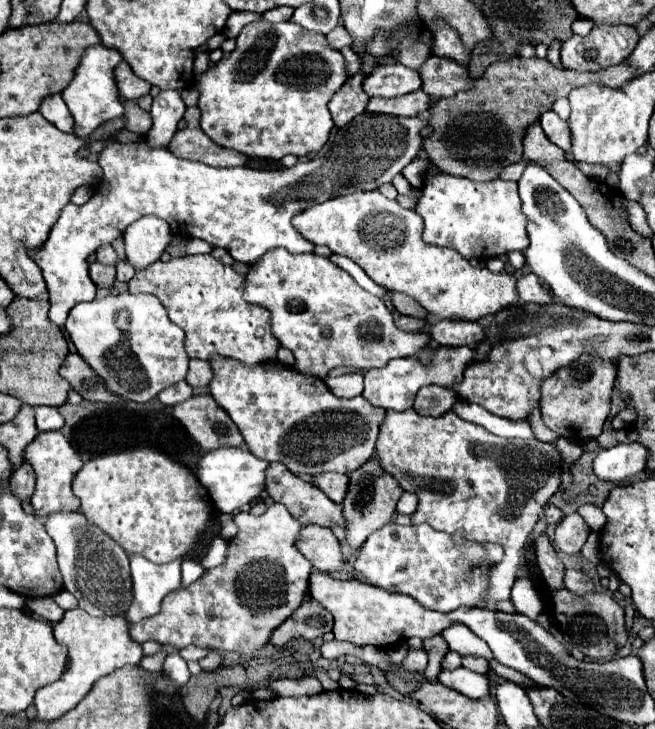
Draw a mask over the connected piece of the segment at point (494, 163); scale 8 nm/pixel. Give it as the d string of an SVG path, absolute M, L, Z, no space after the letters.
M514 56L504 62L494 62L486 68L482 78L474 80L470 90L462 90L452 98L440 98L432 104L430 126L434 128L434 134L424 138L424 152L446 174L472 180L492 180L502 172L502 168L522 160L522 136L526 126L538 122L544 112L552 110L558 96L568 96L572 88L590 84L620 88L628 84L630 78L632 72L628 72L624 62L600 72L556 68L538 56Z

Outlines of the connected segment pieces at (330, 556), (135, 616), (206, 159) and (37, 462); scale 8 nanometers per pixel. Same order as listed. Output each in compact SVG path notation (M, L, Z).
M306 526L302 528L296 546L300 548L300 552L312 562L312 566L320 572L348 572L350 576L354 576L350 562L344 562L340 552L340 544L338 538L332 534L330 528L324 526Z
M130 554L132 604L126 610L128 622L138 622L160 610L162 598L180 588L180 560L154 564L140 554Z
M196 106L186 108L184 122L186 126L174 134L168 146L168 150L176 154L178 158L198 160L208 166L222 166L222 168L224 166L244 166L244 162L248 160L244 154L238 154L236 150L226 150L218 146L202 132L200 110Z
M46 432L38 434L34 442L24 450L24 458L34 464L36 475L35 492L31 498L31 505L36 516L46 516L48 512L56 510L78 510L80 500L72 492L72 480L78 474L78 470L84 466L76 450L70 446L66 436L62 432Z

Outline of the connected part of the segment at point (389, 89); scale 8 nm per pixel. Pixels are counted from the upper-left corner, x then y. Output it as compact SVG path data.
M380 64L364 82L362 88L368 96L396 98L420 90L422 82L416 70L402 64Z

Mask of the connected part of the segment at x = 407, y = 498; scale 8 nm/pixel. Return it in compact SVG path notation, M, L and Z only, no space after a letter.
M404 492L404 494L400 496L400 500L398 500L396 512L398 512L398 514L414 514L416 508L418 508L418 498L416 498L416 494Z

